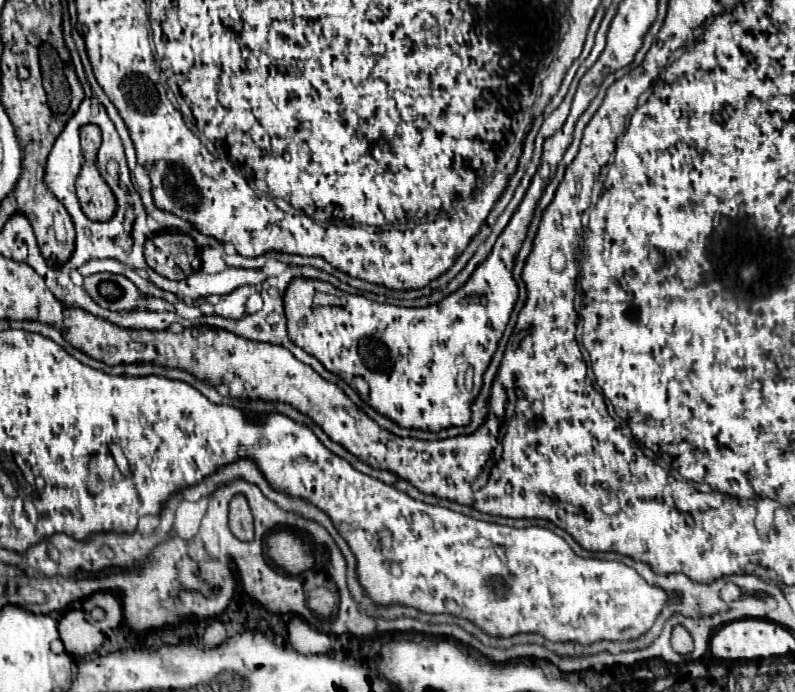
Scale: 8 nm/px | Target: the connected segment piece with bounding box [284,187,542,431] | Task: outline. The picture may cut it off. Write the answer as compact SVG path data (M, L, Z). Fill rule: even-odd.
M528 187L528 193L530 197L526 195L522 199L516 215L512 215L496 239L492 253L476 267L466 285L434 305L398 307L376 303L360 295L348 295L346 305L314 307L314 295L318 291L334 295L342 295L342 291L320 279L292 279L284 293L290 341L316 357L346 383L352 383L354 377L362 377L370 389L368 403L402 427L440 431L452 425L468 425L470 403L482 387L482 375L518 299L518 285L512 279L514 255L526 237L534 213L532 209L540 199L542 187ZM470 293L484 295L486 305L464 305L462 299ZM468 369L474 369L472 389L466 389L464 383Z

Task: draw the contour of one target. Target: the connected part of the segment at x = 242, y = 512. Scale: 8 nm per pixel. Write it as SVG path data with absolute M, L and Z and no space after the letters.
M236 495L230 503L230 531L236 535L236 539L244 543L250 543L254 539L252 513L242 495Z

